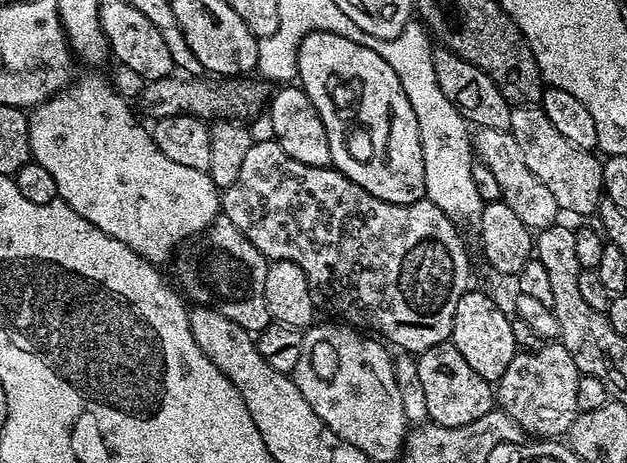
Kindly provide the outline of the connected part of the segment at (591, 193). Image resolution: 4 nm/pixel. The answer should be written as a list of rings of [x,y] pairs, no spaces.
[[[538,105],[511,106],[509,133],[512,137],[516,137],[516,145],[520,145],[520,154],[524,156],[528,169],[532,169],[532,173],[536,173],[536,181],[540,181],[551,191],[552,197],[556,197],[556,205],[563,212],[571,211],[574,215],[590,216],[597,212],[598,204],[604,198],[602,190],[603,160],[594,151],[585,151],[572,145],[572,141],[568,141],[568,137],[563,137],[557,131],[556,125],[552,125],[552,121],[548,121],[548,117]]]

